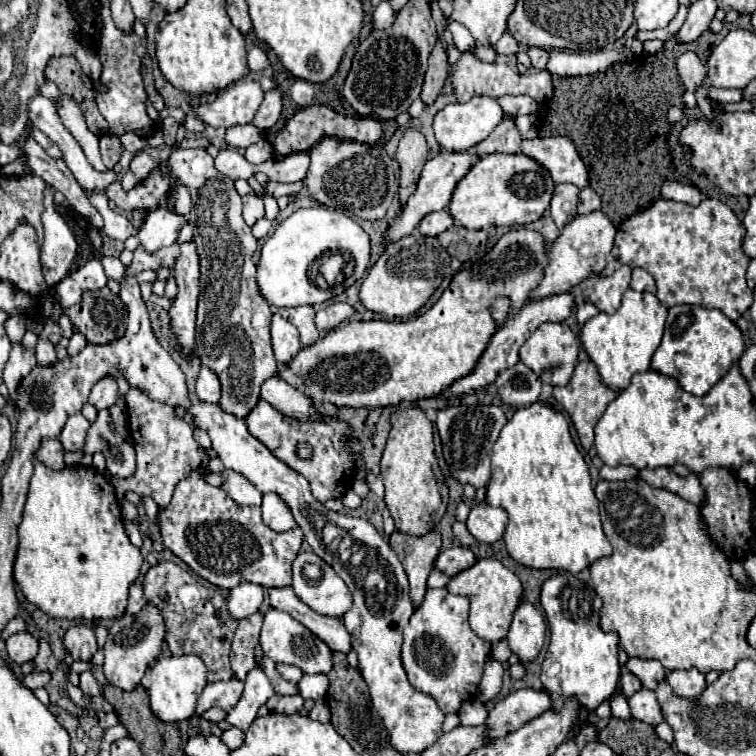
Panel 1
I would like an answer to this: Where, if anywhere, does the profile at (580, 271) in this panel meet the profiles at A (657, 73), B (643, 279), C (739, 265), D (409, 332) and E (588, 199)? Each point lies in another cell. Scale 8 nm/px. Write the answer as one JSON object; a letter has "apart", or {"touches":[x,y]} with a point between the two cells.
{"A":{"touches":[609,218]},"B":"apart","C":{"touches":[610,251]},"D":{"touches":[543,272]},"E":{"touches":[589,212]}}

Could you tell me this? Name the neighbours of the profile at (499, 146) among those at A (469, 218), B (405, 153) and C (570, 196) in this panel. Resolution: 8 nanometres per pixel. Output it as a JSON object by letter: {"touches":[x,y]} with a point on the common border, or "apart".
{"A":{"touches":[500,152]},"B":"apart","C":"apart"}

